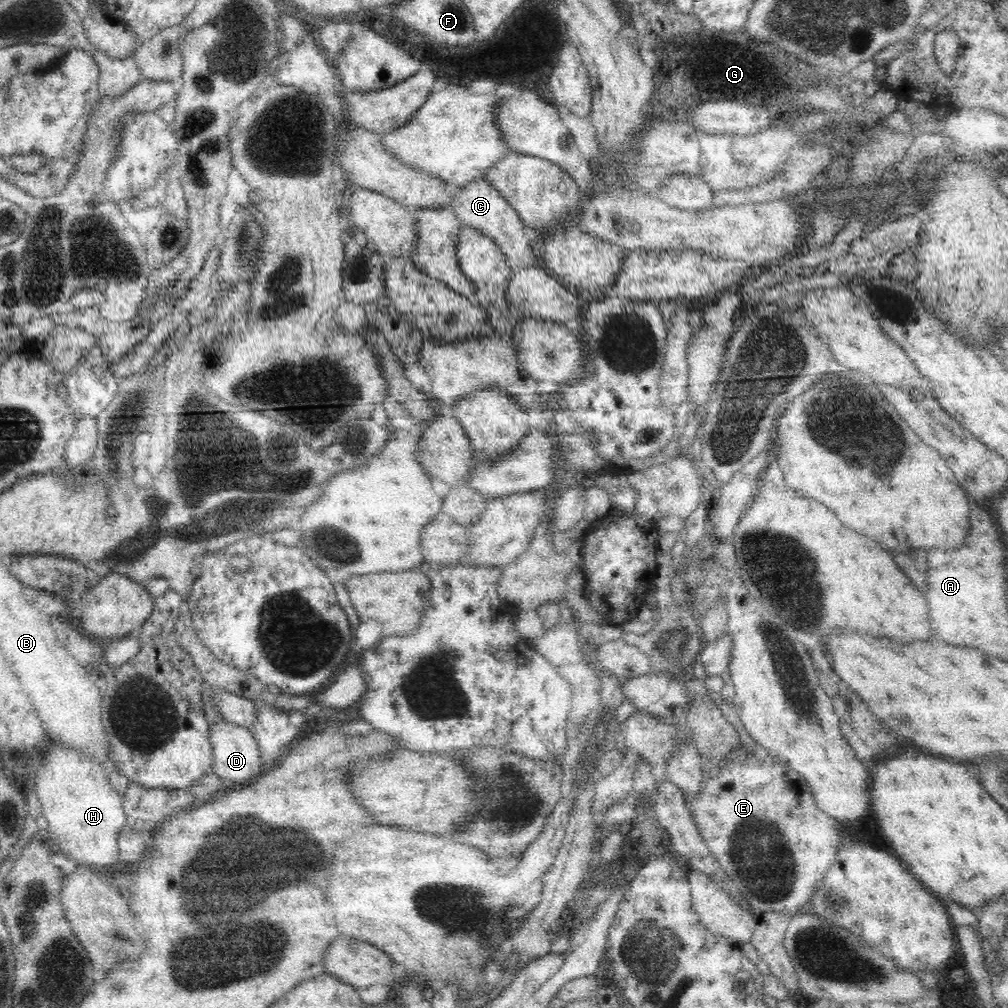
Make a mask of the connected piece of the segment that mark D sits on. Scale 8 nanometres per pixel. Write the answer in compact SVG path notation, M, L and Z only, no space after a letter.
M225 721L214 726L211 742L214 774L228 785L248 784L267 767L250 729Z

